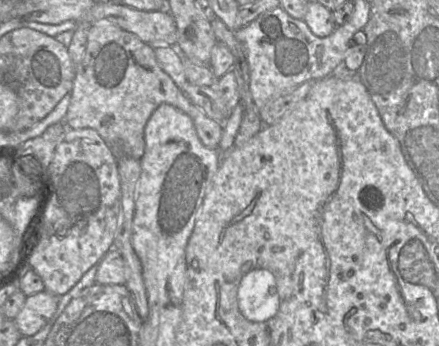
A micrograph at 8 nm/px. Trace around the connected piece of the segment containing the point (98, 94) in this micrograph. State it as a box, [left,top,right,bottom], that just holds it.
[64,23,223,162]

